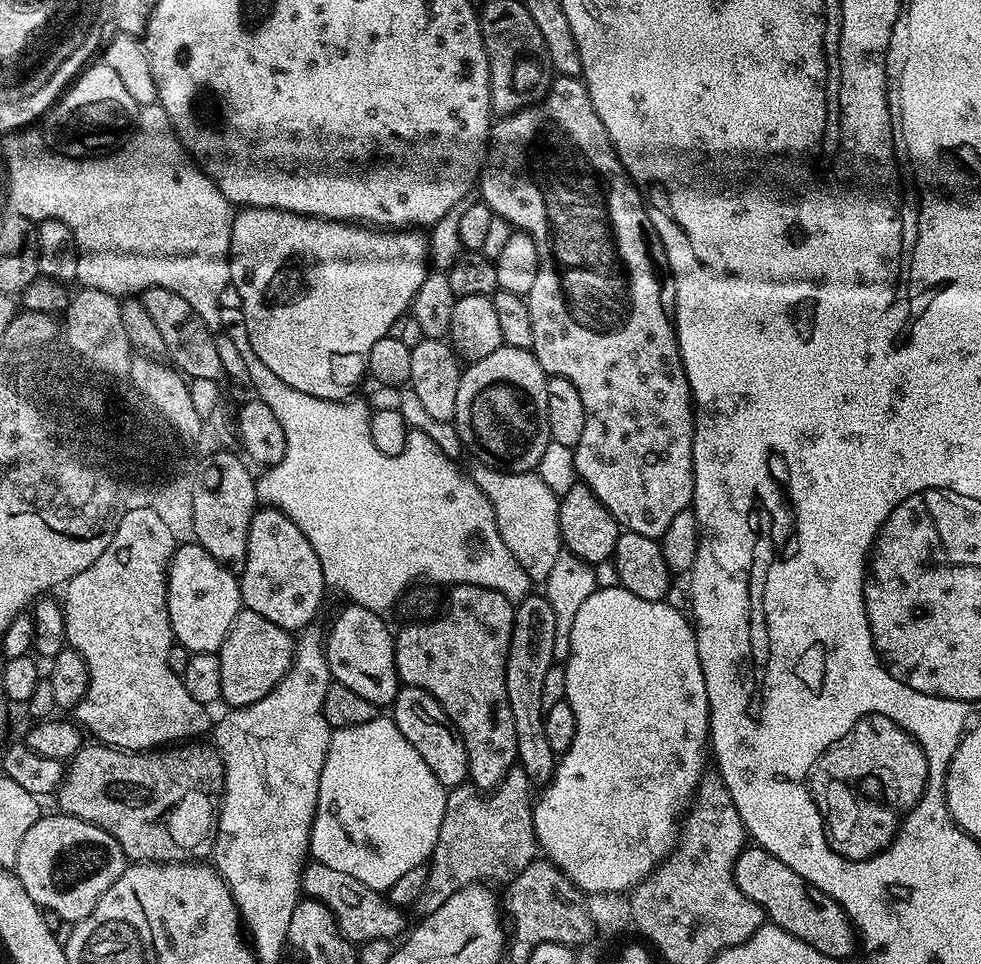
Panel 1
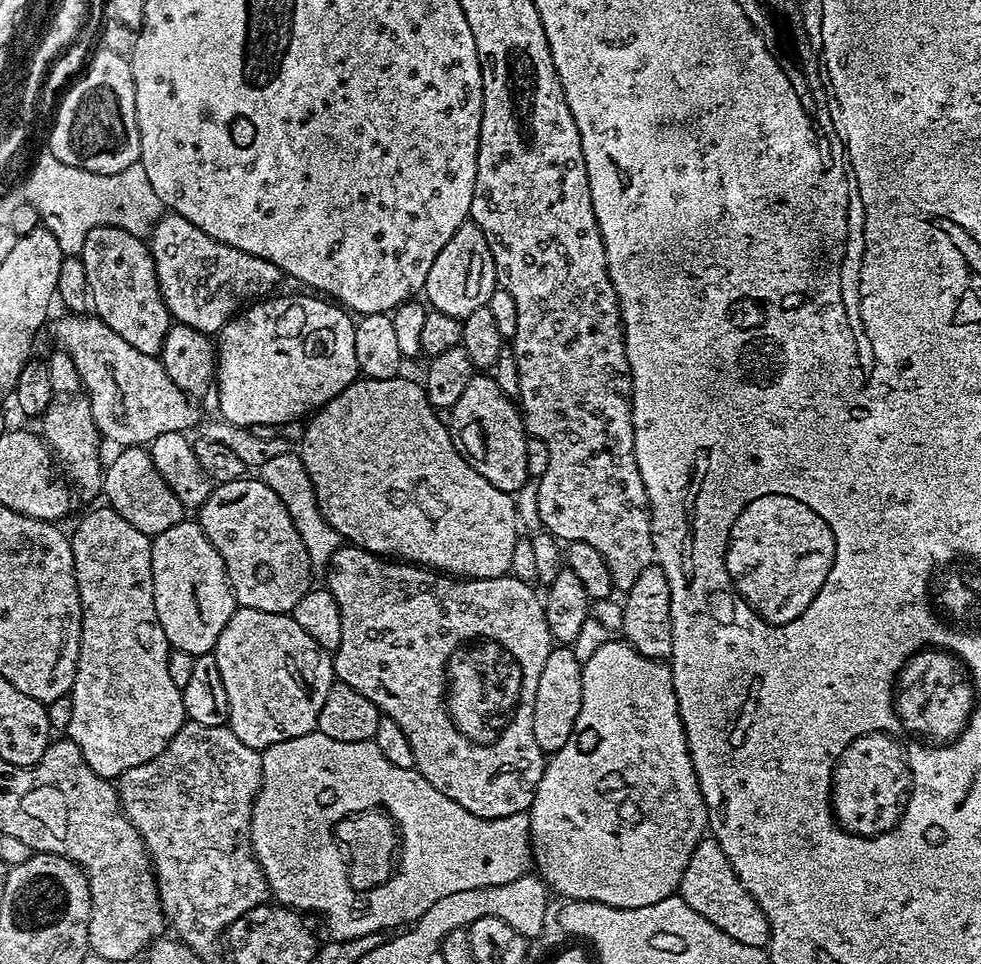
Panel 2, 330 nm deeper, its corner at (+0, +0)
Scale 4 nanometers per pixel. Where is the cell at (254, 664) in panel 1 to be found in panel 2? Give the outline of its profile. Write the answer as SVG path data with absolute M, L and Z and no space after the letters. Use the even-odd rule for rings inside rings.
M237 607L236 613L230 618L230 622L226 622L222 634L218 634L214 655L218 662L218 674L222 674L222 686L226 686L226 698L228 699L227 727L231 728L235 736L242 738L242 742L246 742L246 746L263 750L274 746L278 742L286 742L290 738L302 738L306 734L316 731L322 702L326 702L326 694L330 694L334 683L334 660L325 649L318 646L318 642L314 642L314 638L310 638L310 634L306 634L306 630L302 630L302 626L298 626L298 622L292 620L291 615L282 612L263 612L253 608Z

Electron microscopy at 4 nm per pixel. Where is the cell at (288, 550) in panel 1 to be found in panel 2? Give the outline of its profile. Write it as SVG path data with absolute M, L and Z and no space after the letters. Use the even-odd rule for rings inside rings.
M245 478L215 485L210 498L206 498L206 502L198 509L198 523L206 534L206 538L210 538L214 550L218 550L218 554L222 558L224 569L228 571L228 583L232 585L232 592L236 595L236 603L239 607L253 608L263 612L282 612L288 614L291 613L294 606L298 606L298 598L302 598L313 587L312 575L314 575L314 569L310 558L306 554L306 546L302 546L302 538L298 538L298 530L294 530L294 522L290 522L290 514L286 514L286 506L282 506L282 498L278 498L278 494L274 494L274 490L270 490L270 486L263 484L260 479Z

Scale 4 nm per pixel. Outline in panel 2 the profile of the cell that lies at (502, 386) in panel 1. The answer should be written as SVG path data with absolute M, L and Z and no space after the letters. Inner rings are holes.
M473 374L466 382L466 390L458 397L458 402L450 409L446 423L454 446L490 486L509 494L529 483L527 472L527 442L529 434L524 426L524 418L517 401L508 397L498 388L493 377L488 374Z

